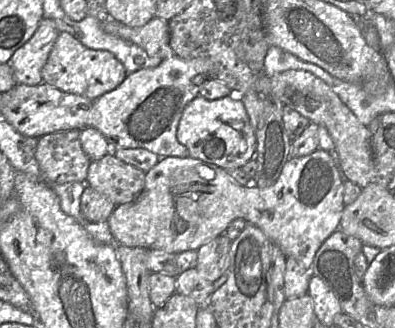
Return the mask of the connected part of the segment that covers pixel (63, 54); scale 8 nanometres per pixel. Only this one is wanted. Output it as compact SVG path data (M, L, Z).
M67 32L59 34L41 70L42 83L89 99L96 99L113 91L127 75L125 67L113 54L108 51L89 49L74 35Z

